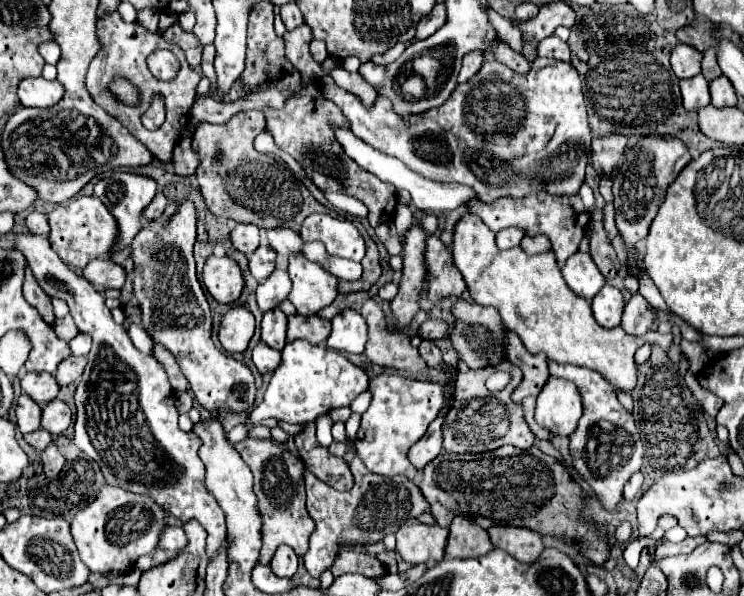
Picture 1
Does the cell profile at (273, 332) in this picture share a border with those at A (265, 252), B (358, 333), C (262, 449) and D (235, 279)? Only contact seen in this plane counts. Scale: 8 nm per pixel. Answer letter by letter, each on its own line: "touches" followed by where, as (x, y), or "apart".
A: apart
B: apart
C: apart
D: apart

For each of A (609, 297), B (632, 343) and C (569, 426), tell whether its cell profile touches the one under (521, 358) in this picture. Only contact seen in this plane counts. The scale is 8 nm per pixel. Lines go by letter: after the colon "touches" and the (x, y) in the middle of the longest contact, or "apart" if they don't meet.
A: apart
B: touches (526, 347)
C: touches (543, 386)

